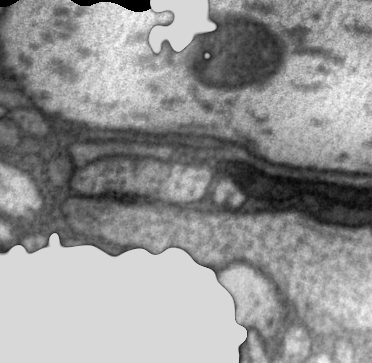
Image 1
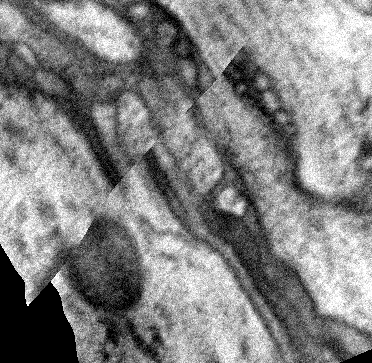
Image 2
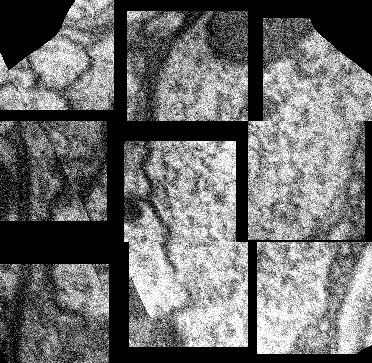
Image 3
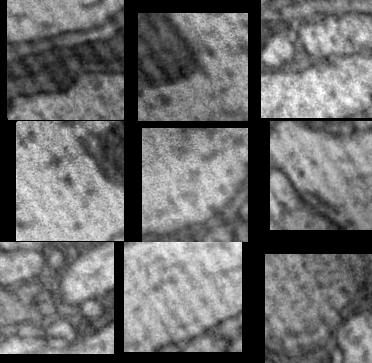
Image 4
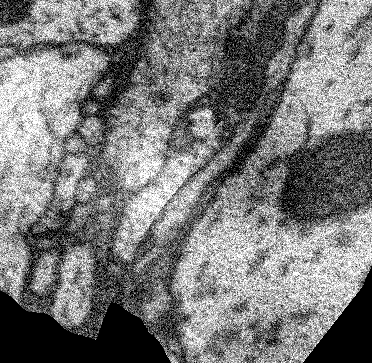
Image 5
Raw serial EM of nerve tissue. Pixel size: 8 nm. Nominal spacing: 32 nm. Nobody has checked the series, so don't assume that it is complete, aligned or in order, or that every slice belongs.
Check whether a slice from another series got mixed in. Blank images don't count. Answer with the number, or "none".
3

